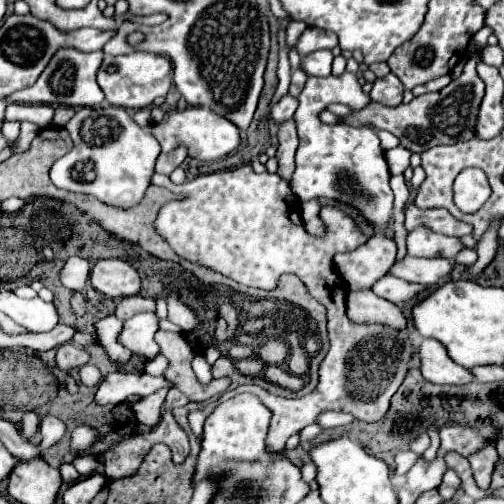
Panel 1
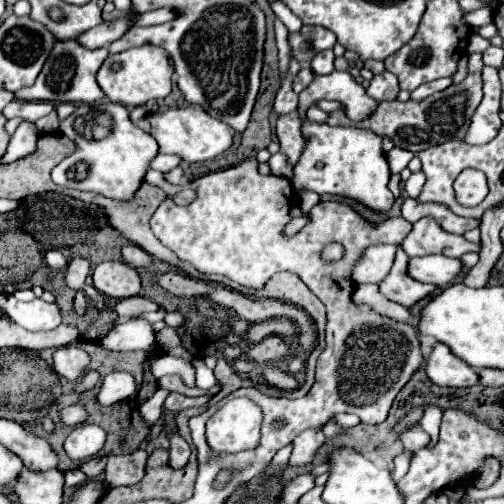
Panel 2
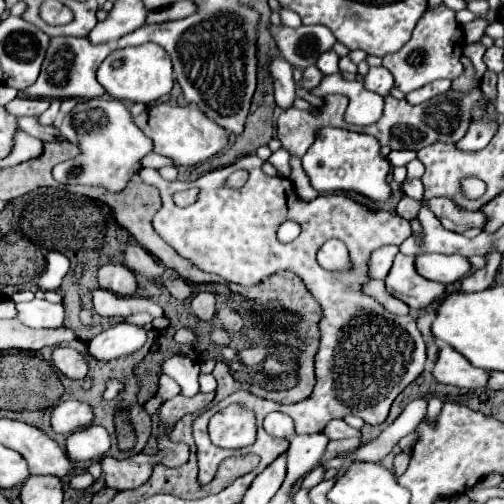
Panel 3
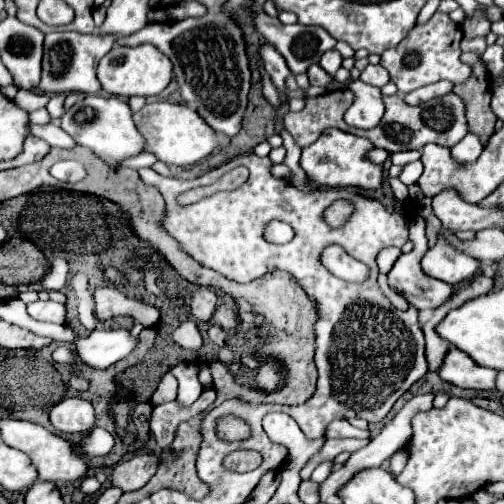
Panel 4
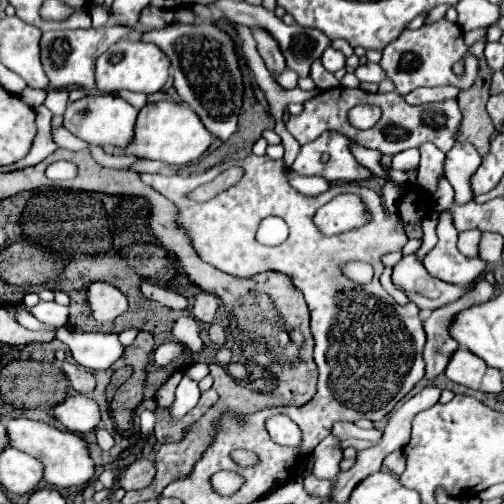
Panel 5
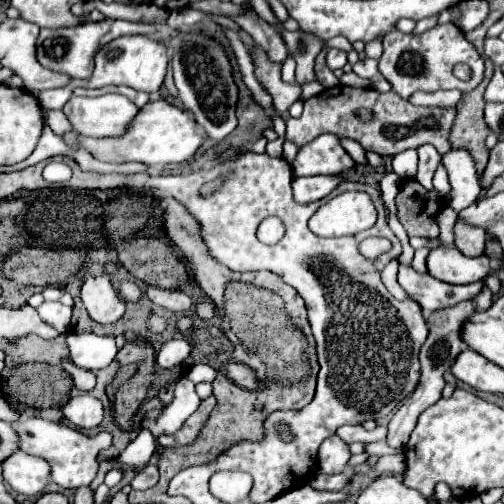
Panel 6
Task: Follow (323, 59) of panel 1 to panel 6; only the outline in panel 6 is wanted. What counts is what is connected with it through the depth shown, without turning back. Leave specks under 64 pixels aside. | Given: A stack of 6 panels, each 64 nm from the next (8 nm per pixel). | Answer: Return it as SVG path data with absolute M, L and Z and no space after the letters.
M330 48L328 50L328 56L326 56L326 64L330 70L336 70L336 68L342 68L346 64L346 54L336 50L336 48Z

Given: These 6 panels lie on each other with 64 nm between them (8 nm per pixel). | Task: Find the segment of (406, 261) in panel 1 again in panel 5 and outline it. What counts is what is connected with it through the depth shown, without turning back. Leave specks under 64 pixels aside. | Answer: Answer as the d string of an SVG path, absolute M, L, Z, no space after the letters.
M440 214L438 244L424 256L422 264L438 280L460 286L472 284L486 270L480 258L468 258L456 248L456 228L450 214Z

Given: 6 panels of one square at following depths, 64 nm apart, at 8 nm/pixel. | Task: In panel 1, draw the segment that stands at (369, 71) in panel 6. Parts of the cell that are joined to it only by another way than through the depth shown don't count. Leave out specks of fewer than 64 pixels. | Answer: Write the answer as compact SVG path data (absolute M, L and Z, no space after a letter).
M388 74L386 78L378 78L372 86L370 98L380 104L400 106L402 98L404 98L404 84L400 84L400 80L394 74Z

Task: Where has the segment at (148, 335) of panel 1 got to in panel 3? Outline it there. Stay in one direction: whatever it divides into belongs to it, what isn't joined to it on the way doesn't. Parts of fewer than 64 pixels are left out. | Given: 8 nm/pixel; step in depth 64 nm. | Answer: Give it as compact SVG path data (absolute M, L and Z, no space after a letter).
M122 322L104 330L88 342L88 352L98 360L112 360L140 350L148 340L148 330L136 324Z

